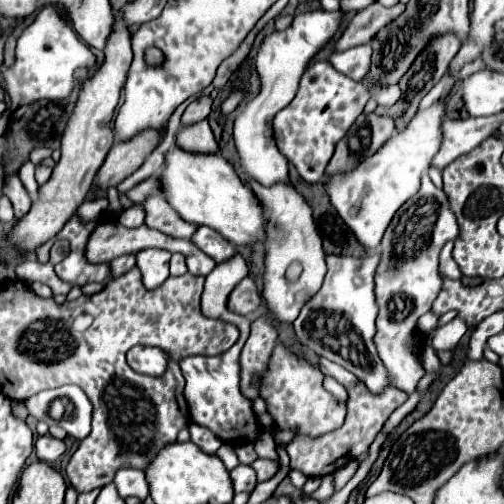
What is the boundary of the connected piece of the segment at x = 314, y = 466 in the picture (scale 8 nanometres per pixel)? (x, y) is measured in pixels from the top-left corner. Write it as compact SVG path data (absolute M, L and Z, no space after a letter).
M321 357L321 367L323 373L335 377L349 393L347 399L347 417L345 423L325 435L319 437L309 437L309 435L297 435L289 445L287 445L287 453L291 457L291 469L299 469L303 471L307 477L323 477L335 471L335 467L341 467L353 459L357 459L361 453L365 453L369 449L369 445L373 443L373 439L377 437L377 433L381 431L383 423L389 419L389 415L407 401L407 395L403 391L399 391L397 387L389 387L387 391L383 391L383 395L371 395L367 391L367 387L363 387L363 383L359 379L355 379L355 375L351 375L351 371L339 367L337 363L331 363L327 359Z

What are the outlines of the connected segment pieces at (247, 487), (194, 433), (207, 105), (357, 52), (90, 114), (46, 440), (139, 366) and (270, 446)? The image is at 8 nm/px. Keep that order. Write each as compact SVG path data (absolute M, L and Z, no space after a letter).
M237 465L237 467L231 471L231 479L233 479L233 483L235 483L235 493L253 491L255 485L257 485L255 471L253 471L253 467L249 467L249 465Z
M195 423L189 425L189 433L191 433L191 441L205 453L215 453L223 443L219 443L219 439L215 439L213 431L207 427L199 427Z
M203 95L201 99L193 99L185 107L185 113L181 117L181 123L191 125L191 123L197 123L199 119L205 119L211 113L211 103L213 103L213 99L209 95Z
M357 45L357 47L347 49L343 53L333 53L329 61L343 75L347 75L347 77L351 77L355 81L361 81L369 73L372 55L371 45Z
M115 13L117 23L115 31L111 35L111 43L107 43L105 51L105 63L99 67L99 71L91 77L85 77L81 81L81 93L77 107L71 115L71 123L67 125L67 131L61 139L61 161L53 167L51 179L39 187L37 199L33 201L27 215L17 219L15 227L7 233L7 247L11 247L17 255L27 257L33 255L37 247L53 239L67 219L75 215L79 205L87 199L89 191L93 189L97 167L103 163L103 157L109 153L113 145L113 129L111 129L111 117L119 101L121 85L127 79L127 69L131 63L131 35L123 19Z
M43 435L35 443L37 459L39 461L45 461L45 463L55 461L63 451L65 451L65 443L59 441L59 439L55 439L55 437L51 437L51 435Z
M137 345L127 353L127 363L137 373L149 377L161 377L169 367L169 355L159 347Z
M264 429L261 432L259 439L256 439L253 445L259 458L279 460L274 439L268 430Z

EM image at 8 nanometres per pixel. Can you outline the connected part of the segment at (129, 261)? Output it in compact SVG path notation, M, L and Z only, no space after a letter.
M123 255L119 259L113 259L109 263L109 271L111 271L111 279L121 277L123 273L127 273L131 267L135 267L135 255Z

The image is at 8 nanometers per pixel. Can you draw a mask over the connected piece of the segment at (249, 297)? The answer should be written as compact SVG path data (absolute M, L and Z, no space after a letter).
M245 277L229 295L227 309L239 315L253 315L261 305L261 297L251 277Z

